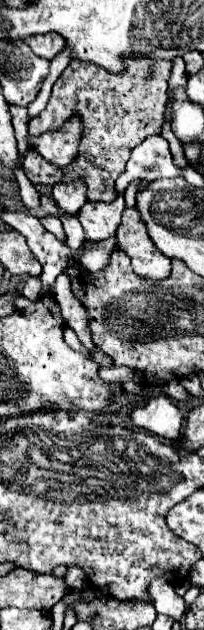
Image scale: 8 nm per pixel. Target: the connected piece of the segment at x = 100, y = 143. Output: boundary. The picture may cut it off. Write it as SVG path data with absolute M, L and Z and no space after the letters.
M127 56L125 58L127 66L125 70L121 70L119 74L113 74L97 64L91 62L83 62L73 58L71 64L63 70L63 74L59 76L59 80L53 86L51 98L47 102L47 108L29 122L29 134L31 136L39 136L43 132L49 130L57 130L61 128L69 118L79 116L83 128L81 134L81 144L79 144L79 154L75 158L75 162L71 162L71 166L55 166L51 162L47 162L43 156L39 156L39 152L35 152L33 148L27 150L25 162L23 162L23 170L25 176L33 182L33 184L57 184L59 180L67 182L67 180L75 180L75 178L83 178L87 184L87 200L101 200L101 202L113 202L119 192L115 190L115 180L119 178L119 174L125 172L125 164L129 160L129 152L139 146L147 136L151 134L161 134L161 126L163 126L163 114L165 114L165 102L167 102L167 88L169 88L169 76L171 76L171 66L173 62L167 60L145 60L143 56Z

